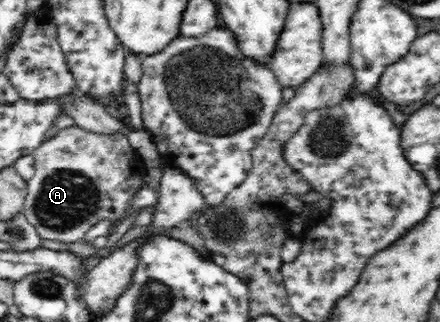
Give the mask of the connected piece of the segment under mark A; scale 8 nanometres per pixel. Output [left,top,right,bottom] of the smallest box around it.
[23,123,144,242]

